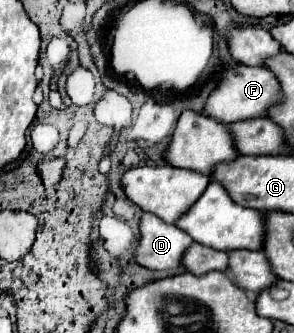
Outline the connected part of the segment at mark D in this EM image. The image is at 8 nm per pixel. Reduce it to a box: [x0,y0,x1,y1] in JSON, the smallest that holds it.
[134,214,192,270]

